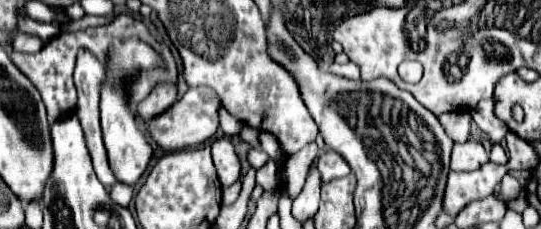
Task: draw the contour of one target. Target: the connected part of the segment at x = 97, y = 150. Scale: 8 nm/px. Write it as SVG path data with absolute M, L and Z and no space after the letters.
M81 50L77 56L77 66L75 66L75 86L79 92L79 102L77 102L77 118L81 122L83 128L83 136L85 136L85 144L89 148L91 154L91 162L95 168L95 174L99 178L99 182L109 190L115 184L113 172L109 170L107 164L107 154L105 154L105 146L101 140L101 126L99 126L99 84L103 80L103 66L93 58L93 54L89 54L87 50Z

